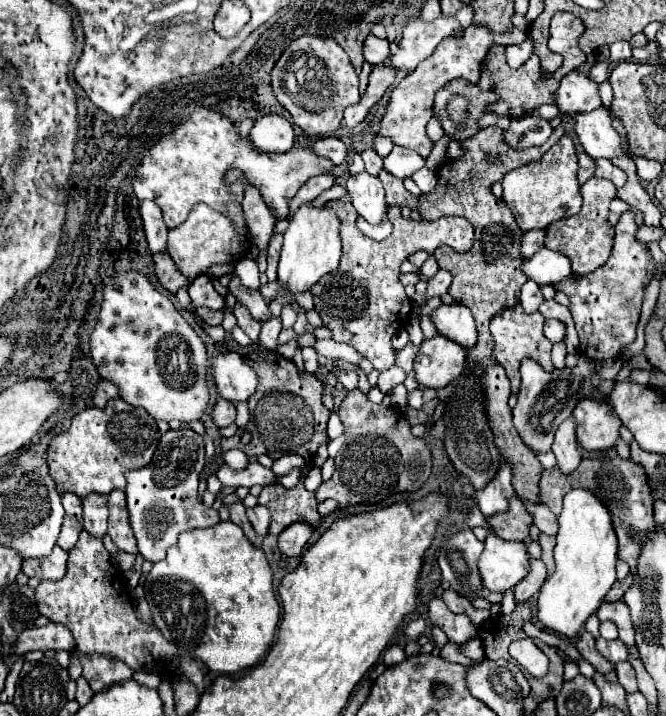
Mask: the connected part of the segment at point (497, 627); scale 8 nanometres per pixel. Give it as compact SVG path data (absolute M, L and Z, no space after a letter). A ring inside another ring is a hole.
M516 602L516 610L512 616L492 616L480 626L480 638L484 644L484 652L488 658L506 658L512 660L508 654L508 646L514 640L526 638L522 624L530 620L532 608L528 602Z

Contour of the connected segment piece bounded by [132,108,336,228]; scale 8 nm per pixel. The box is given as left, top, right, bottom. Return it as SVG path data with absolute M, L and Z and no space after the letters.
M200 108L144 154L142 164L136 168L136 176L132 178L132 186L138 200L152 200L162 208L168 228L176 228L180 218L188 216L192 206L198 202L220 212L228 210L230 218L236 222L236 204L242 200L244 186L240 182L232 186L222 182L228 168L240 168L248 182L258 190L274 190L278 198L278 218L286 218L288 202L298 188L312 176L330 174L336 164L312 154L308 148L292 148L286 154L262 154L256 148L252 150L248 140L238 138L228 118Z

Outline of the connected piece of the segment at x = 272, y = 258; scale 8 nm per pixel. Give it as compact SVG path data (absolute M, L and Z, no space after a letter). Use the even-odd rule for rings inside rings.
M274 234L268 246L268 270L266 270L268 282L276 282L276 266L278 266L280 250L282 250L282 234Z

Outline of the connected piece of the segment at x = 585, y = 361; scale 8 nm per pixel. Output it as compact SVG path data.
M584 354L580 356L578 366L574 370L562 368L562 372L546 372L538 362L532 362L532 358L524 358L524 362L520 364L522 380L518 390L518 404L512 412L514 412L514 426L528 448L536 452L548 452L552 448L556 428L568 416L572 416L576 402L592 398L594 394L592 374L594 374L594 362Z

